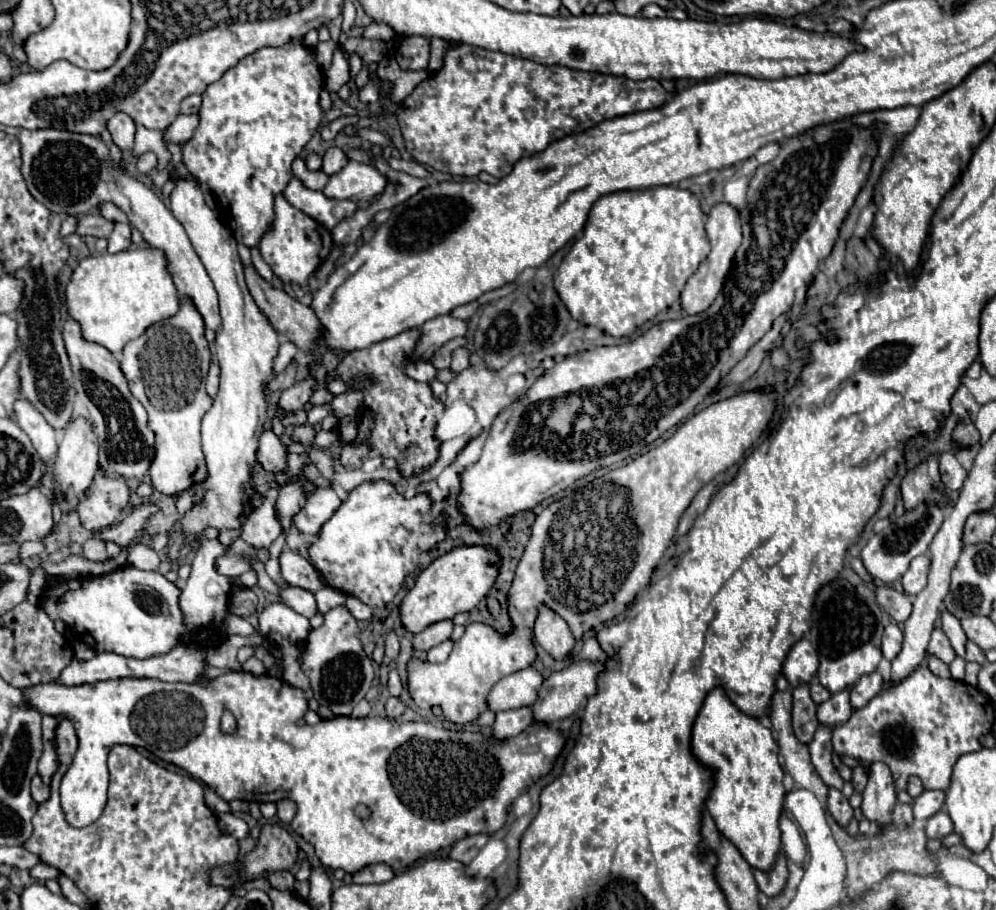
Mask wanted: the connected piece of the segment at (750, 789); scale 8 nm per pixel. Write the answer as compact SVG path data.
M721 686L713 688L691 730L691 752L693 756L713 772L713 788L707 796L707 810L713 816L719 832L731 840L737 850L743 854L743 858L759 870L771 870L771 862L775 862L775 854L781 848L781 832L779 832L779 816L783 810L783 770L779 766L779 750L773 740L773 734L769 728L765 728L759 718L743 714L725 694Z

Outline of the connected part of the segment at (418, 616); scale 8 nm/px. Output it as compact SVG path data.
M457 546L449 550L447 554L439 556L435 562L431 562L429 568L425 568L417 584L407 592L407 596L401 602L401 622L403 626L417 634L419 630L427 628L433 622L453 618L459 612L473 610L493 588L497 576L499 576L501 556L493 546Z

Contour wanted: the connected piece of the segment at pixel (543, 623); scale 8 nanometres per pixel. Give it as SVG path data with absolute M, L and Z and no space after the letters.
M547 606L539 608L535 622L535 642L555 660L567 660L575 648L575 638L567 622L563 622L563 618L559 618Z

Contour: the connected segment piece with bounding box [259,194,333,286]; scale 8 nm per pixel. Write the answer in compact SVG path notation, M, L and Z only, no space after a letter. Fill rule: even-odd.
M283 194L275 198L273 228L261 238L261 244L259 244L261 256L271 266L275 276L279 276L283 282L303 286L317 272L317 268L327 260L331 248L333 248L331 232L323 224L311 220L311 216L291 206Z

